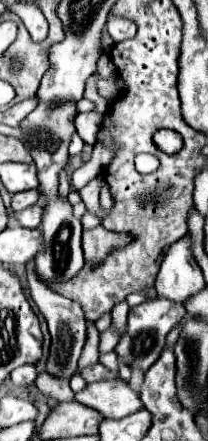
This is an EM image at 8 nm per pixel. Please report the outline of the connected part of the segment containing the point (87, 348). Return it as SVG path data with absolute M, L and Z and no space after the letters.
M88 321L88 333L86 333L86 345L84 345L84 351L82 351L82 357L80 357L80 369L84 365L94 365L98 363L98 329L92 321Z

